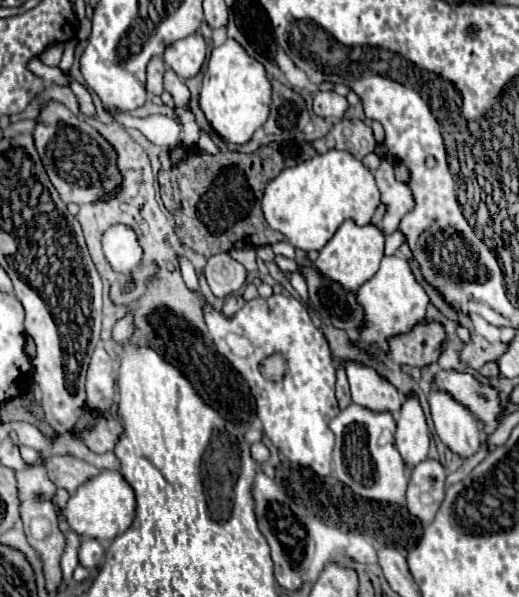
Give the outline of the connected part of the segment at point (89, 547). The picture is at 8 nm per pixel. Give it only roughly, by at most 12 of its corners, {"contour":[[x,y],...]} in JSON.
{"contour":[[85,538],[79,548],[79,564],[93,570],[103,558],[103,546]]}

